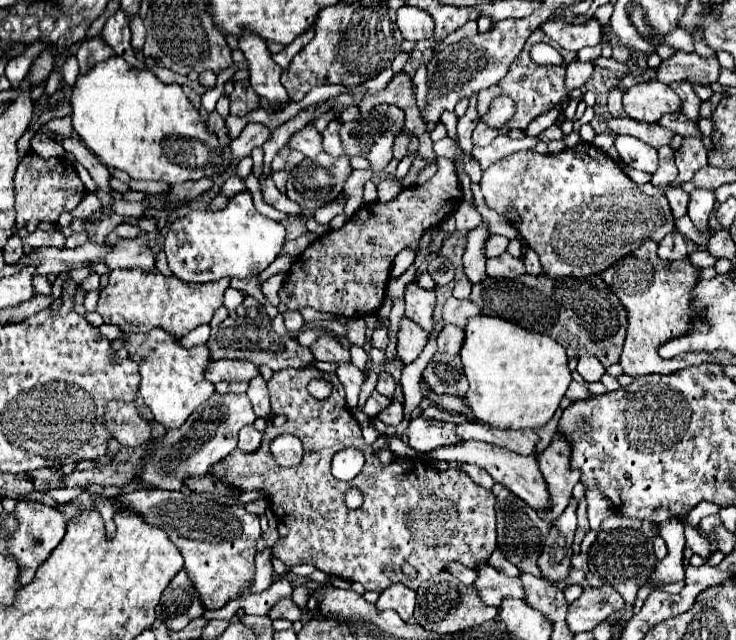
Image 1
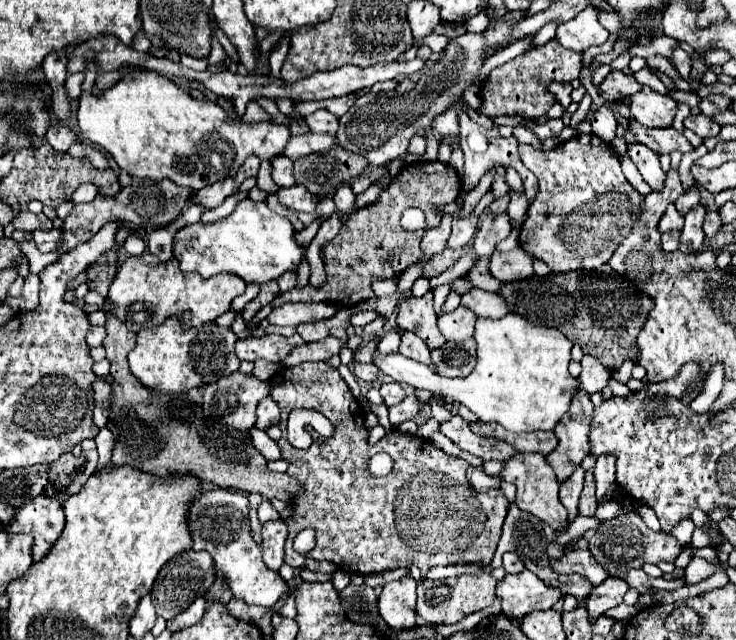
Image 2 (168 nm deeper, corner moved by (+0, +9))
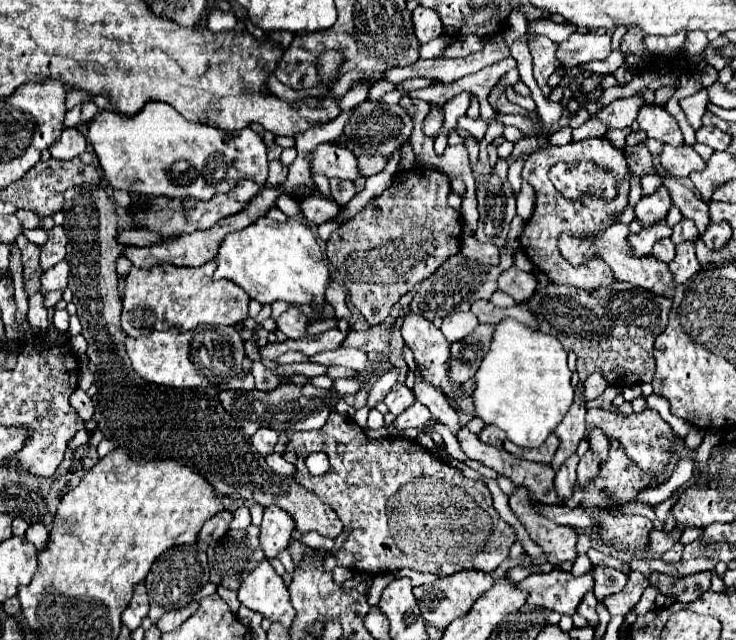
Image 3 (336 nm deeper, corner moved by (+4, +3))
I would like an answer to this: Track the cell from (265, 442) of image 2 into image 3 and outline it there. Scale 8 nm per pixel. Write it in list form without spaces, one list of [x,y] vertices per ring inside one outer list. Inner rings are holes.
[[[278,453],[268,455],[268,457],[266,457],[266,463],[268,463],[268,467],[270,467],[274,473],[278,473],[278,475],[286,475],[286,477],[294,477],[296,467],[294,467],[292,463],[288,463],[282,455],[278,455]]]

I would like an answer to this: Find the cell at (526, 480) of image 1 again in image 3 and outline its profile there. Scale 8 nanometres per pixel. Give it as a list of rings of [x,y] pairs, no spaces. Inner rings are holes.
[[[516,489],[514,495],[510,497],[510,507],[522,519],[530,539],[544,551],[548,563],[558,567],[564,561],[574,561],[578,557],[574,529],[560,527],[544,519],[534,507],[534,501],[528,497],[526,491]]]

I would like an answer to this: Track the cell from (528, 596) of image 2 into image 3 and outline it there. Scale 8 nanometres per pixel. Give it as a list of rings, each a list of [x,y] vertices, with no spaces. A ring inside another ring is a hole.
[[[554,569],[550,573],[540,573],[524,579],[520,587],[530,591],[530,605],[546,607],[558,611],[560,615],[574,615],[584,595],[594,589],[594,573],[590,569],[582,577],[574,577],[568,571]]]

